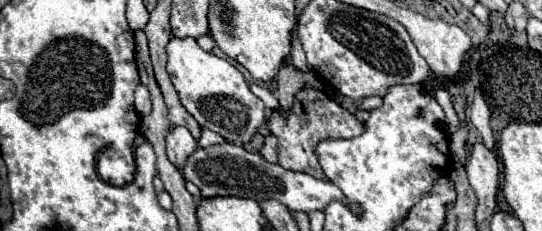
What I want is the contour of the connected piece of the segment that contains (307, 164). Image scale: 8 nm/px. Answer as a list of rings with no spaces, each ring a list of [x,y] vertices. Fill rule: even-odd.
[[[305,87],[297,91],[291,109],[285,113],[283,107],[277,107],[271,111],[267,117],[267,129],[271,135],[277,137],[277,155],[279,155],[279,165],[289,171],[301,171],[307,175],[313,175],[317,179],[325,179],[319,159],[315,153],[315,145],[321,139],[335,139],[335,137],[357,137],[363,131],[363,125],[351,115],[347,109],[343,109],[339,103],[329,99],[323,91],[315,87]]]

